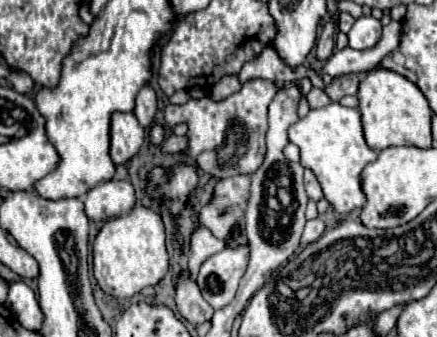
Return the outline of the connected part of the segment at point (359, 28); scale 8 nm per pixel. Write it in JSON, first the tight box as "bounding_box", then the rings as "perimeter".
{"bounding_box":[348,16,382,50],"perimeter":[[[362,16],[354,22],[352,30],[348,32],[350,48],[354,50],[366,50],[372,48],[382,36],[382,24],[374,16]]]}

